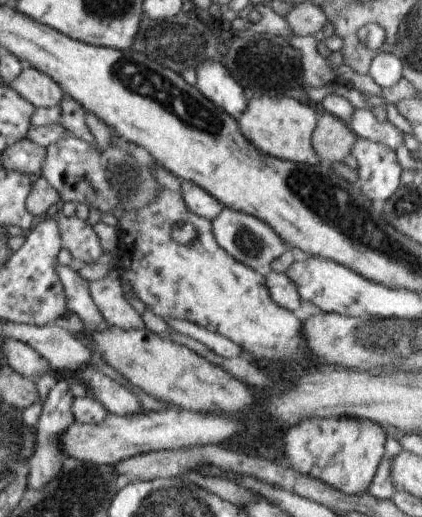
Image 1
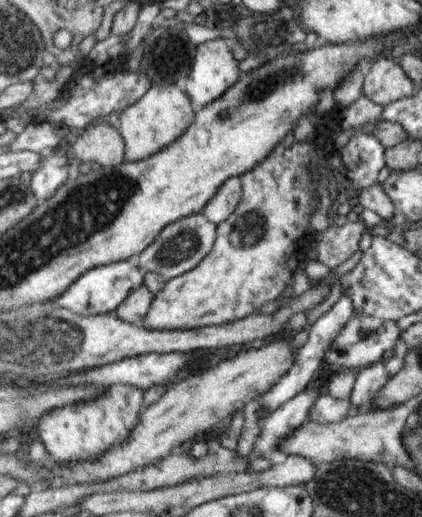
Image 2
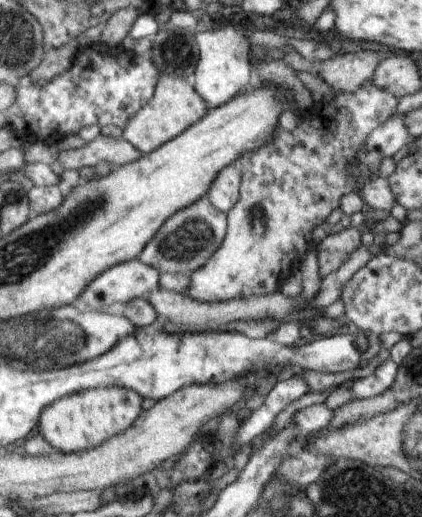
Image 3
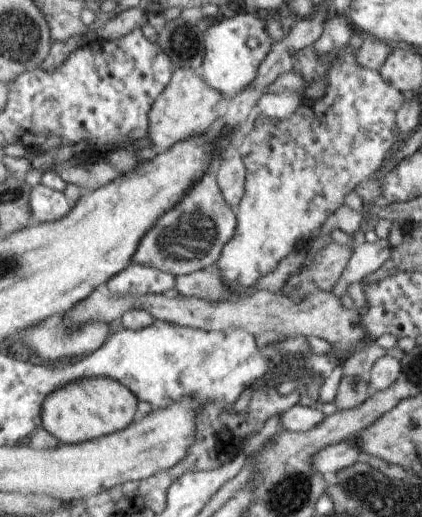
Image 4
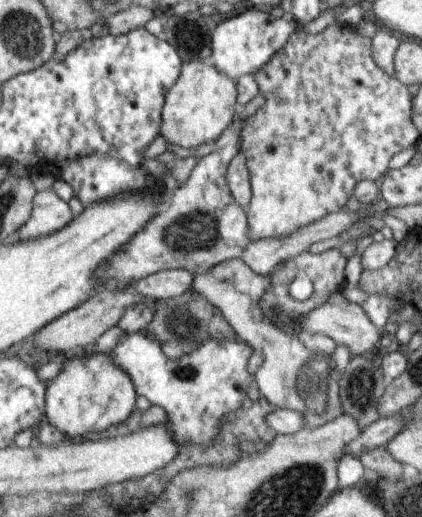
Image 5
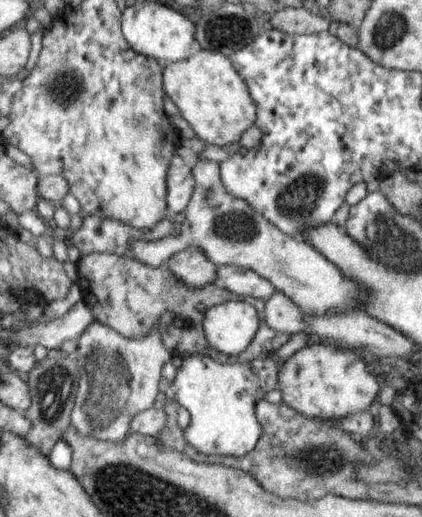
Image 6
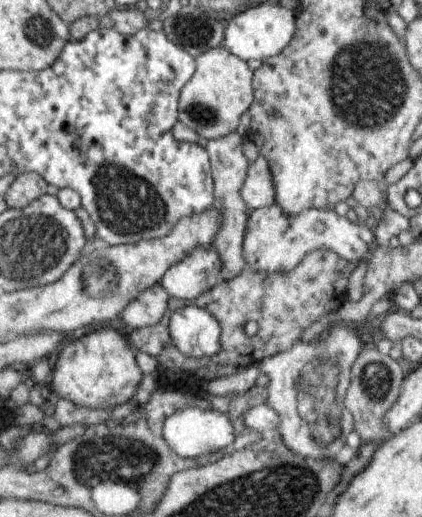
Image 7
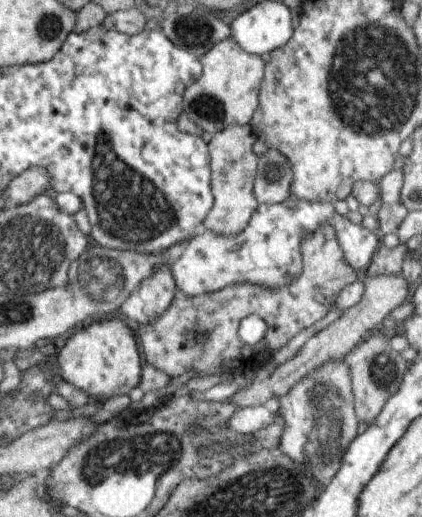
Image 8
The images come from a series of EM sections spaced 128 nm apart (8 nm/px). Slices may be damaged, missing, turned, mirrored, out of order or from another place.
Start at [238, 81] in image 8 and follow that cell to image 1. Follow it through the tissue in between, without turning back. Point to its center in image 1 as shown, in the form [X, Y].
[281, 128]

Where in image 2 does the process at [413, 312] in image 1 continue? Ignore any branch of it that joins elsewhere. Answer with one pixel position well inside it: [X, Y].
[104, 290]

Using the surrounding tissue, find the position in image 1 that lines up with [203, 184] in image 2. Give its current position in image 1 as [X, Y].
[220, 179]

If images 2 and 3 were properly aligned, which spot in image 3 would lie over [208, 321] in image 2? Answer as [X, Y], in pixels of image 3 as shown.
[212, 318]

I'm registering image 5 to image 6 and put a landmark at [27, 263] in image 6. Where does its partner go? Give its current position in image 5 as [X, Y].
[398, 263]

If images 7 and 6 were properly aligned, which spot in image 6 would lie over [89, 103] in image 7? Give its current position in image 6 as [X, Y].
[333, 102]

